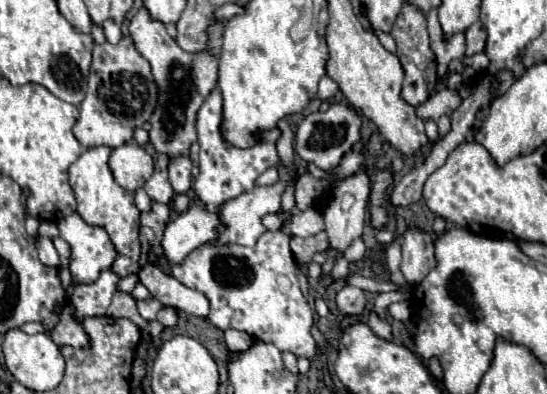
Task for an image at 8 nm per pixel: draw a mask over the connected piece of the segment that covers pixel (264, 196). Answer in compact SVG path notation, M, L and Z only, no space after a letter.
M296 164L292 166L278 166L280 178L270 184L270 186L254 186L250 192L240 194L238 198L228 200L222 210L220 210L220 220L226 226L226 230L218 236L218 240L214 240L214 244L242 244L242 246L252 246L256 244L256 240L266 232L262 218L266 214L276 214L280 210L280 202L282 202L282 194L286 190L288 180L296 180L298 178L298 168Z

